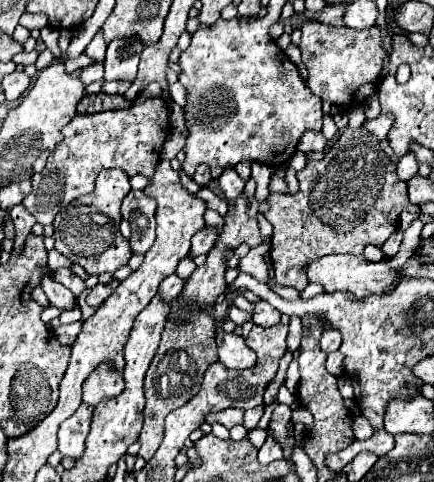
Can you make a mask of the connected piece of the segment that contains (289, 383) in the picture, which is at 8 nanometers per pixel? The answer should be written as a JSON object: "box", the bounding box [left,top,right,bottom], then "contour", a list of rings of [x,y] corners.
{"box":[286,359,300,395],"contour":[[[292,359],[290,367],[288,367],[288,373],[286,373],[286,387],[288,391],[294,395],[296,393],[296,387],[298,387],[298,379],[300,379],[300,369],[298,369],[298,361]]]}

